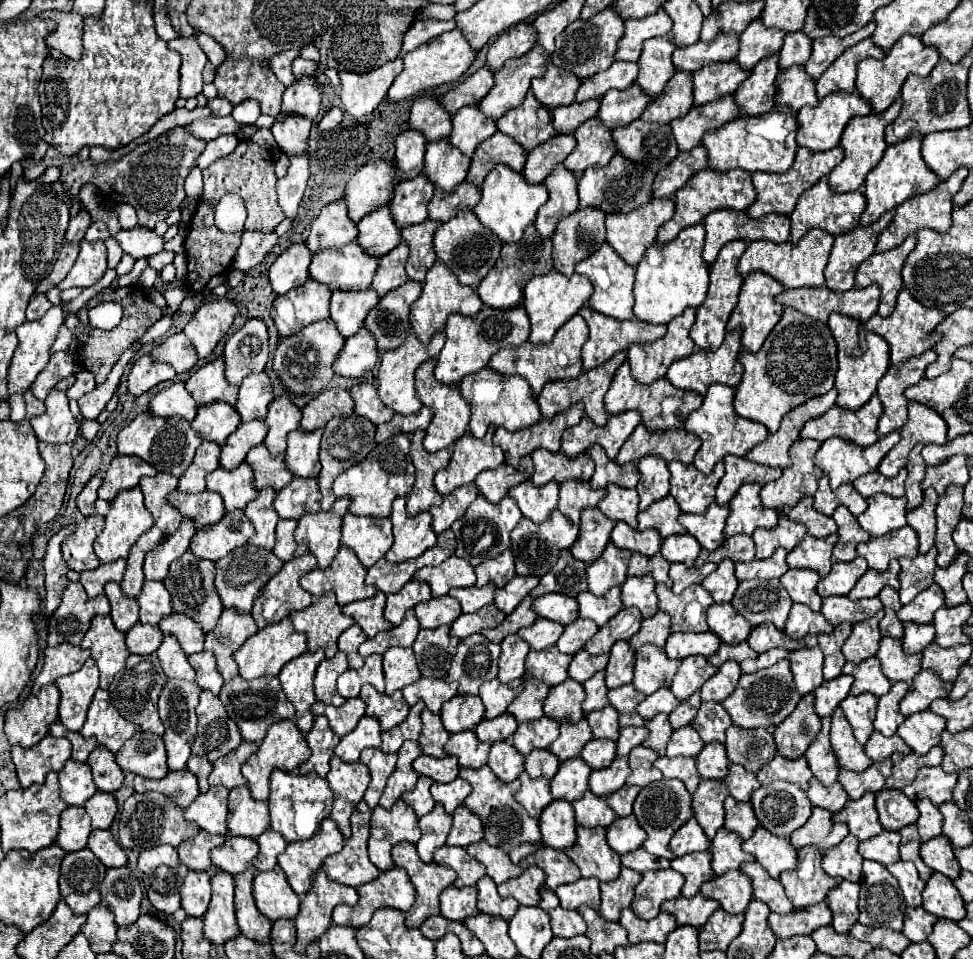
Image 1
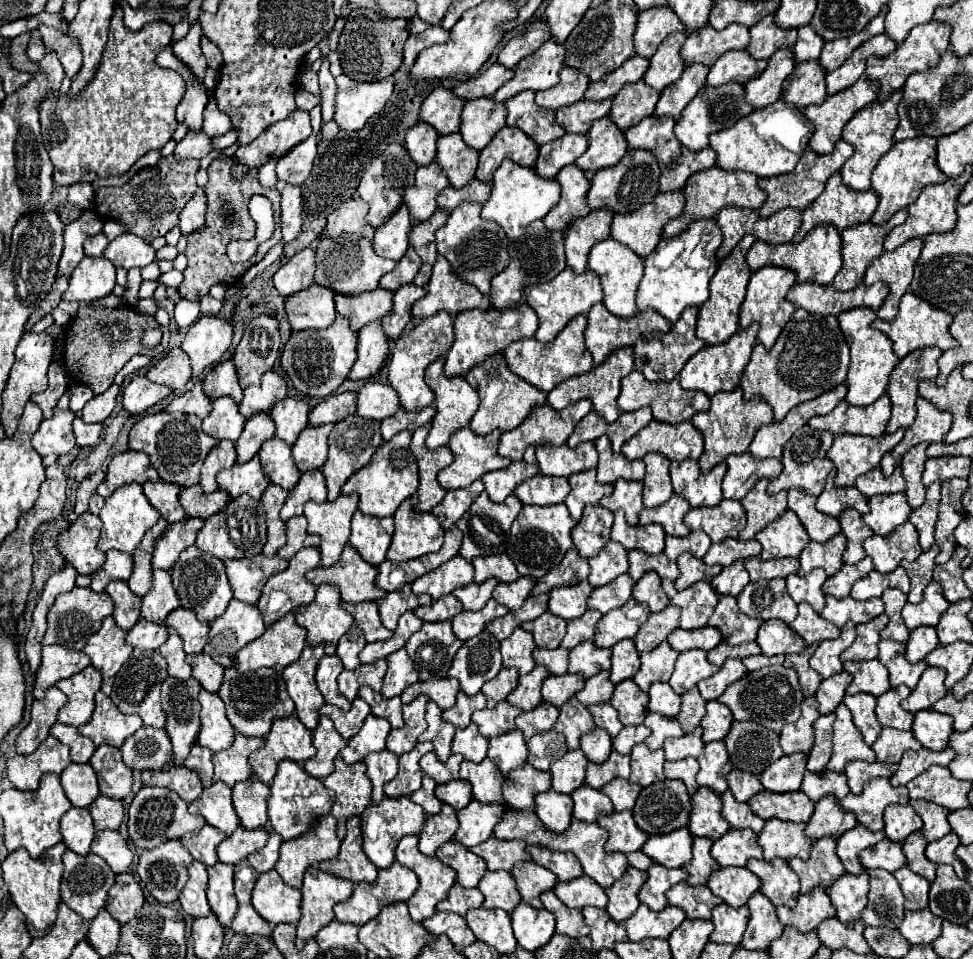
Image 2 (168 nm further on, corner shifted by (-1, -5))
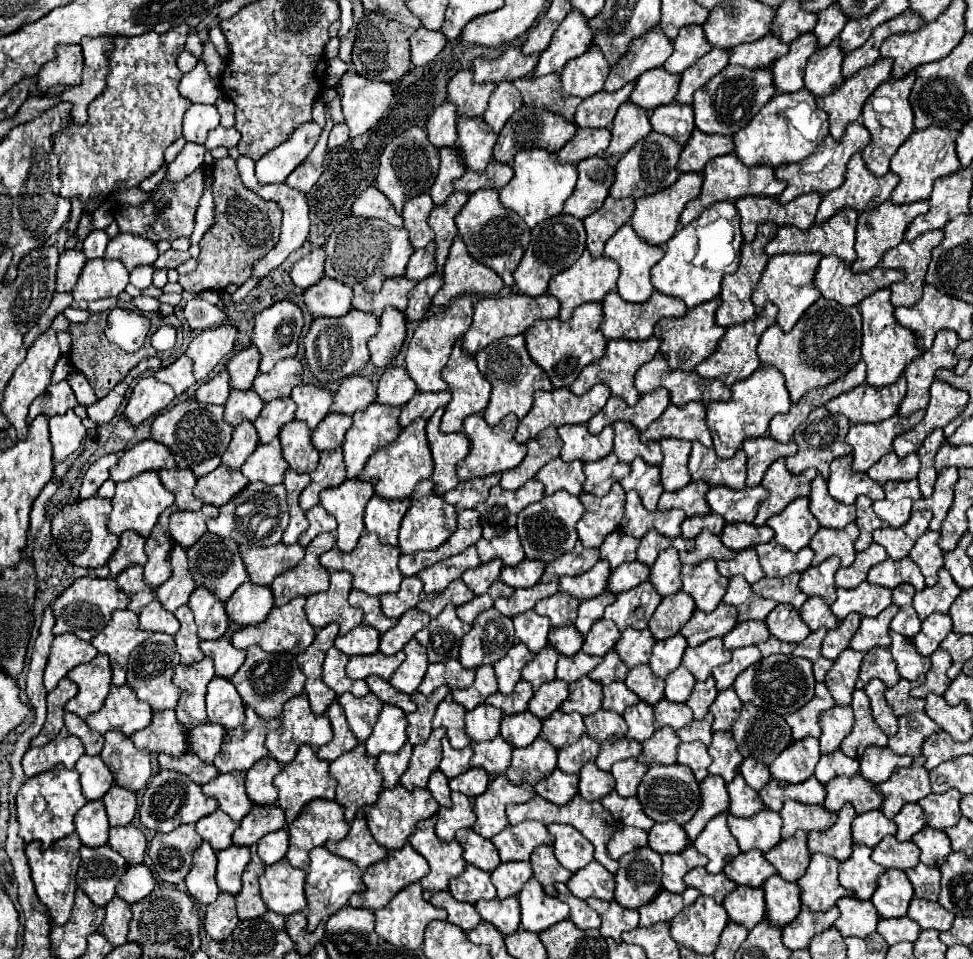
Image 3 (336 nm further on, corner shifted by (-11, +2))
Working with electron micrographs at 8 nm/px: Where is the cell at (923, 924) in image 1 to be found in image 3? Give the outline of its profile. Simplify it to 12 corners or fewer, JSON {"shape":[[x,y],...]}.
{"shape":[[911,900],[907,916],[923,930],[949,930],[955,920],[939,902]]}

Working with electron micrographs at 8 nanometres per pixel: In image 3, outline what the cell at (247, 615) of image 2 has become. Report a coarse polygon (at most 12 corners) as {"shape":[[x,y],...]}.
{"shape":[[241,584],[225,602],[225,636],[265,622],[271,588]]}

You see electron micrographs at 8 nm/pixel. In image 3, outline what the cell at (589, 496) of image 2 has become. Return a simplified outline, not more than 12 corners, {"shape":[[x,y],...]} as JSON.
{"shape":[[611,452],[603,460],[585,462],[583,492],[605,496],[629,476]]}

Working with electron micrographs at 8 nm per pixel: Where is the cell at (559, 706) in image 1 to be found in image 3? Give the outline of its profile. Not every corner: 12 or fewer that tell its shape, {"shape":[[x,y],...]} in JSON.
{"shape":[[577,652],[559,656],[557,678],[571,684],[587,676],[603,658]]}

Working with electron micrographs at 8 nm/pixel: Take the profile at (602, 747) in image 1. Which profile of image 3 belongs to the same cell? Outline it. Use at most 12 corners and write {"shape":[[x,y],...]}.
{"shape":[[609,710],[585,716],[589,738],[599,744],[627,734],[625,720]]}

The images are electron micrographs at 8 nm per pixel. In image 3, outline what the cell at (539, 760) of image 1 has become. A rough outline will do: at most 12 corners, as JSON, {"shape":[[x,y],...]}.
{"shape":[[555,710],[539,738],[555,748],[575,744],[585,734],[577,712]]}

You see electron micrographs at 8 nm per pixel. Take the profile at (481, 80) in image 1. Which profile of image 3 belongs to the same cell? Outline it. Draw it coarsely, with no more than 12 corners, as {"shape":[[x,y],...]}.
{"shape":[[507,48],[495,60],[475,58],[473,80],[493,82],[525,78],[539,54],[525,56]]}

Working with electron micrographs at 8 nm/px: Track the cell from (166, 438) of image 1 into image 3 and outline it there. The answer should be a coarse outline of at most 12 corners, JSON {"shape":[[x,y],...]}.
{"shape":[[179,402],[155,416],[151,438],[177,468],[205,476],[233,428],[223,406]]}

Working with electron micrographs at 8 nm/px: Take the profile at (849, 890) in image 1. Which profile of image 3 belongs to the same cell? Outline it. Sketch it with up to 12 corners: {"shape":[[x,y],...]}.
{"shape":[[853,846],[839,864],[839,882],[857,900],[869,900],[885,868],[871,848]]}

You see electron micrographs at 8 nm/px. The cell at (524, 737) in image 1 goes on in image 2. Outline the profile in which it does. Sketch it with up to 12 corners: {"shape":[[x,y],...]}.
{"shape":[[541,701],[515,719],[525,741],[553,729],[559,709]]}

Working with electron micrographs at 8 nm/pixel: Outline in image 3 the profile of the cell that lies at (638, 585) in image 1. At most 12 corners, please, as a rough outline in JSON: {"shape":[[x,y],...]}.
{"shape":[[675,548],[663,550],[649,582],[665,598],[681,590]]}

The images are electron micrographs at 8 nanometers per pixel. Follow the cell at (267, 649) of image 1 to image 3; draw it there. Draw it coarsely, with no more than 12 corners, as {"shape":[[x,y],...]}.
{"shape":[[305,598],[273,608],[265,622],[235,632],[235,648],[305,652],[315,638]]}

